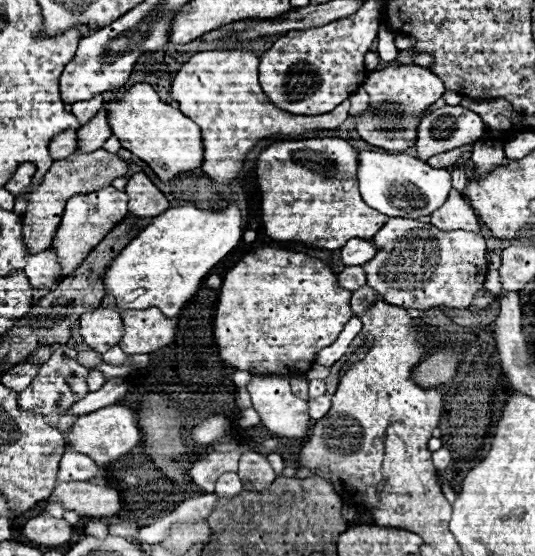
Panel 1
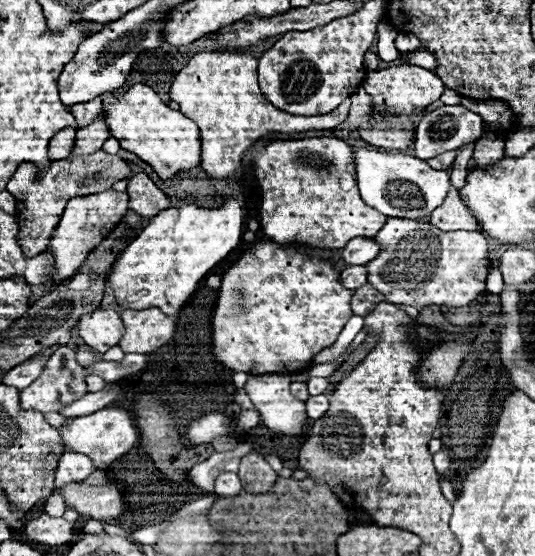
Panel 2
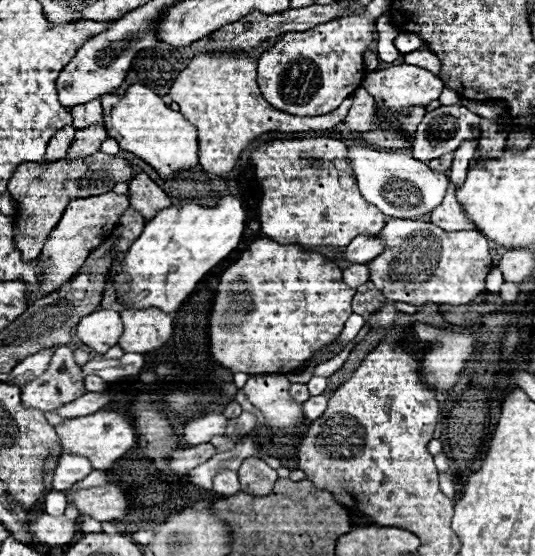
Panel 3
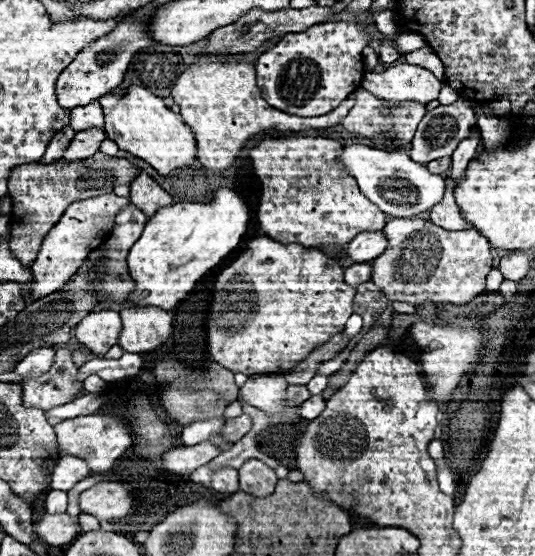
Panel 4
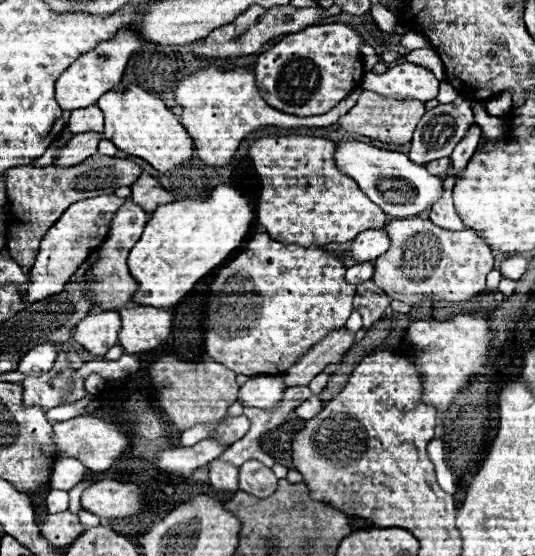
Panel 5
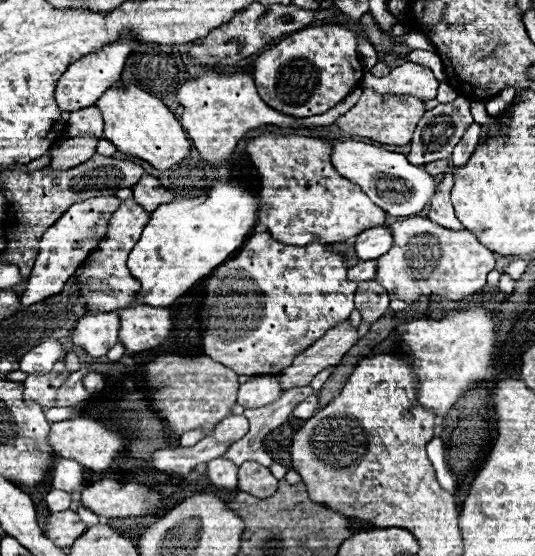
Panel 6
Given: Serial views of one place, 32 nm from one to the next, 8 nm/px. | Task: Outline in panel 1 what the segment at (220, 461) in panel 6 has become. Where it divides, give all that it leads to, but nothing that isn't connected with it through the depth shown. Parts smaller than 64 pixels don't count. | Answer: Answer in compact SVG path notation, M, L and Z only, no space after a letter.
M226 472L218 478L216 482L216 490L214 490L220 498L232 498L236 494L242 492L242 482L238 478L236 472Z

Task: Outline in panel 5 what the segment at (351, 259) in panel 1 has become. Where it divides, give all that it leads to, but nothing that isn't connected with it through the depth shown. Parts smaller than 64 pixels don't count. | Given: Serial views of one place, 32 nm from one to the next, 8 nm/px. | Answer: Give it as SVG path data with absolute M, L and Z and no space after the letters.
M384 228L364 230L354 238L352 256L358 262L368 262L368 260L376 260L378 256L382 256L388 248L390 248L390 238Z

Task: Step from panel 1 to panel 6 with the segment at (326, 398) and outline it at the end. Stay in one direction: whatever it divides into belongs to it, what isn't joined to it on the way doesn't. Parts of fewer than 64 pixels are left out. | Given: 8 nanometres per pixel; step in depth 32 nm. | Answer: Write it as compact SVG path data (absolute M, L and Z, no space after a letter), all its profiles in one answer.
M308 396L306 400L302 400L296 408L294 408L294 416L296 418L302 418L302 420L308 420L308 418L312 418L314 414L316 414L316 410L318 410L318 402L316 402L316 396Z

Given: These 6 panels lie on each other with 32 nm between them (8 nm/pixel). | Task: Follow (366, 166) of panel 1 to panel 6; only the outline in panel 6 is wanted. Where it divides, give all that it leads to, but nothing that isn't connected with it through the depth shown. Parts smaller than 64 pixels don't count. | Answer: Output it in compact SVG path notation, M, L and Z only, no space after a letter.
M328 140L332 144L332 166L338 170L340 176L348 178L350 182L358 184L372 202L384 208L390 216L406 218L416 216L430 204L432 196L436 194L436 178L428 176L422 166L412 166L404 154L390 152L372 144L356 142L356 140Z

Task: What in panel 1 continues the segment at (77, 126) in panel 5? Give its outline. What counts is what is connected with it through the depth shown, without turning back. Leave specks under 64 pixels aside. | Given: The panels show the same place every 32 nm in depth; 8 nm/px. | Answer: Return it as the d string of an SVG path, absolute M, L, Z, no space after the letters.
M94 96L92 100L84 100L84 102L74 102L72 104L72 114L78 118L80 126L84 126L84 122L90 122L96 116L96 110L100 110L102 106L102 96Z

